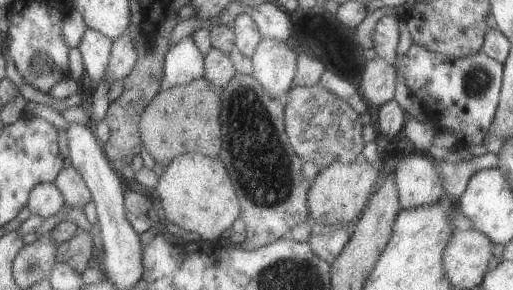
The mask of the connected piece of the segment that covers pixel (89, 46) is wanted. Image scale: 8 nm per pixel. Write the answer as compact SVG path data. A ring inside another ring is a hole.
M87 29L82 35L79 49L82 53L84 69L94 83L104 81L109 67L110 40L98 30Z

